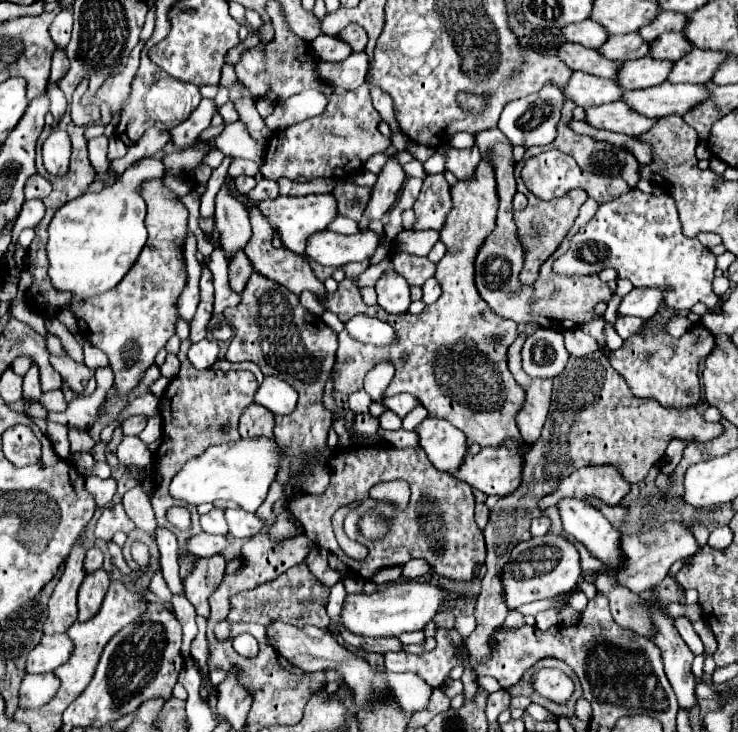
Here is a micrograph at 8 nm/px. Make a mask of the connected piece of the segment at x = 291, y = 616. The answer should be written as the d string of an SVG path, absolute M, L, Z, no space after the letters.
M300 562L292 568L288 568L282 576L278 576L272 582L266 582L252 590L234 594L230 598L230 614L222 624L218 624L218 628L214 628L214 634L218 640L224 640L230 634L230 624L256 622L256 624L266 626L266 624L270 624L270 620L282 620L282 622L294 624L294 626L312 624L318 628L326 628L326 624L328 624L326 602L328 602L328 590L318 580L314 580L306 562Z

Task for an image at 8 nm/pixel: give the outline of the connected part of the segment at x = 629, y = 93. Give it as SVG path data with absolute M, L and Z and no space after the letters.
M662 82L654 88L624 90L622 102L634 112L646 118L664 118L670 114L682 116L690 106L706 100L708 92L704 84L670 84Z

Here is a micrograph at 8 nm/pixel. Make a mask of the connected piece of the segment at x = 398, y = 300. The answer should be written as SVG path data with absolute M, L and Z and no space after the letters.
M386 272L376 284L378 306L388 314L404 314L410 306L410 286L396 272Z

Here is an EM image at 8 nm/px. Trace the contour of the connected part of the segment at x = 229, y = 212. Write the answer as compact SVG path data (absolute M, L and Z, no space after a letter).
M228 182L222 186L220 194L216 196L214 220L216 220L216 228L220 232L218 246L224 250L226 262L230 262L234 258L234 254L248 244L252 232L250 232L248 212L246 212L246 208L242 208L242 204L238 204L238 200L234 200L230 196Z

